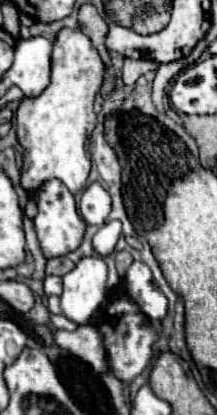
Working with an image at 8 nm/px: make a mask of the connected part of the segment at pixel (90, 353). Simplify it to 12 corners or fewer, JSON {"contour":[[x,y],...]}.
{"contour":[[97,326],[75,332],[57,330],[55,342],[91,364],[107,370],[103,338]]}

